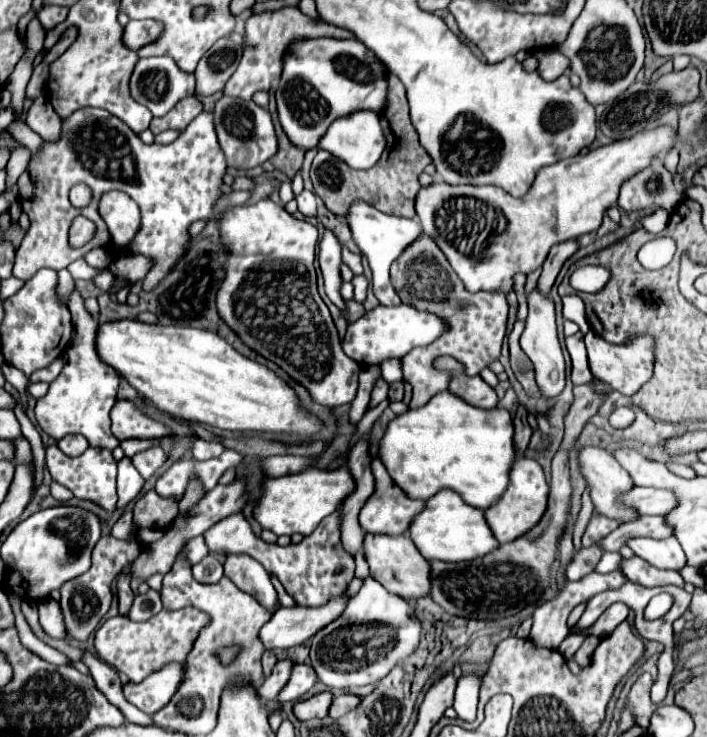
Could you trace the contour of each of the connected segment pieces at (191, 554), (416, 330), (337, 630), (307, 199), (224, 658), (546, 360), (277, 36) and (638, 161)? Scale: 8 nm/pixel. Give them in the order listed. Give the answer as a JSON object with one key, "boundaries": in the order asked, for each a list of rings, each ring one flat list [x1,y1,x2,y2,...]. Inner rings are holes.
{"boundaries":[[[195,537,193,541,189,541,189,543,185,545,185,557,187,557,189,565,199,563,205,555,209,555,209,549,207,549,203,537]],[[405,303,399,307,379,305,367,311,355,323,349,323,343,339,343,349,345,349,345,355,349,355,361,365,381,365,385,359,405,357,411,349,433,343,443,331,445,331,445,323,433,313,419,311]],[[367,577,359,593,349,599,345,611,323,627,311,645,311,663,321,683,329,689,351,689,383,679,401,657,417,649,421,625,409,609,409,601,389,593,383,585]],[[303,191,303,193,297,197,297,203,299,203,299,211,301,211,305,217,317,217,317,197,315,197,315,193]],[[237,645,221,647,221,649,217,649,217,651,215,651,215,657,219,659,219,663,221,663,221,665,229,665,229,663,233,663,233,661,237,659,239,651,241,651,241,647,237,647]],[[533,289,529,293,529,315,525,319,525,331,521,335,521,347,527,353,527,357,535,365,537,385,543,391,543,397,557,397,565,387,565,359,563,351,557,339,557,323,555,323,555,303,549,295,543,295,541,291]],[[281,7,277,11,265,11,251,15,245,23,245,51,237,71,227,81,223,93,231,97,251,99,257,91,269,91,273,83,279,81,281,75,281,57,285,55,283,49,289,47,289,41,297,37,335,37,335,39,353,39,355,35,345,29,331,27,321,19,313,19,301,13,297,7]],[[657,127,649,133,639,133,629,141,617,141,599,149,589,151,587,155,577,155,571,159,557,161,537,171,535,181,525,197,515,199,493,185,447,185,433,183,423,187,417,195,417,215,423,227,423,233,429,235,439,249,445,253,447,261,471,291,513,291,515,273,531,273,543,265,549,249,561,241,581,237,601,225,605,211,615,205,621,189,621,181,629,179,637,169,645,169,655,155,667,153,681,139,677,133,671,133,669,127]]]}

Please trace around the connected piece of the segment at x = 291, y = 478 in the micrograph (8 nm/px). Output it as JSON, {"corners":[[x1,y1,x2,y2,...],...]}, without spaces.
{"corners":[[345,467,335,471,325,469,307,469,297,475,283,475,277,479,263,479,261,495,253,507,253,519,261,529,269,529,275,535,311,535,317,525,331,515,343,497,353,491,353,479]]}

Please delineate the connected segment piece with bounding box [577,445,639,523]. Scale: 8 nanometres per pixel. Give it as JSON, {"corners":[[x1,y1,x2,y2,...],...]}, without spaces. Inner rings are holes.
{"corners":[[581,447,579,449,579,469,589,485,589,495,593,501,595,511,609,519,621,519,621,521,635,521,639,515,633,513,633,509,621,509,617,505,617,497,633,487,631,477,617,465,611,453,607,453,601,447]]}

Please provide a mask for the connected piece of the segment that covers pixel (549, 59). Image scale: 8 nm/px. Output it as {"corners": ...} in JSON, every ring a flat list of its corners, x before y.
{"corners":[[537,51,535,57,539,59,537,71,545,81,553,81,553,79,561,77,569,67,569,61,565,61,565,57,557,51]]}

